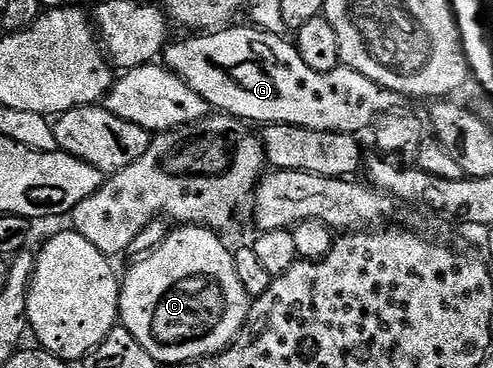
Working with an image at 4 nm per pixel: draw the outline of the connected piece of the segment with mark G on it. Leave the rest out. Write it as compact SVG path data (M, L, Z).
M243 24L204 31L199 35L184 35L188 37L181 41L173 40L162 54L167 69L198 91L198 95L202 95L213 110L249 123L260 121L261 126L297 125L314 131L360 135L367 125L372 127L377 124L378 115L395 113L401 108L400 94L383 89L374 83L374 79L366 79L366 75L358 75L358 71L343 67L337 67L334 71L314 71L314 67L303 61L295 44L287 36L279 37L251 24Z

